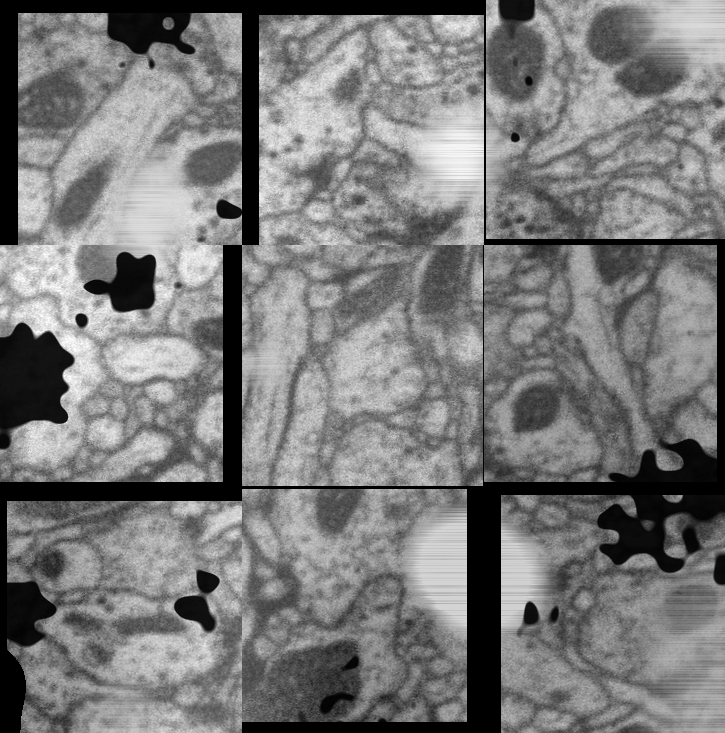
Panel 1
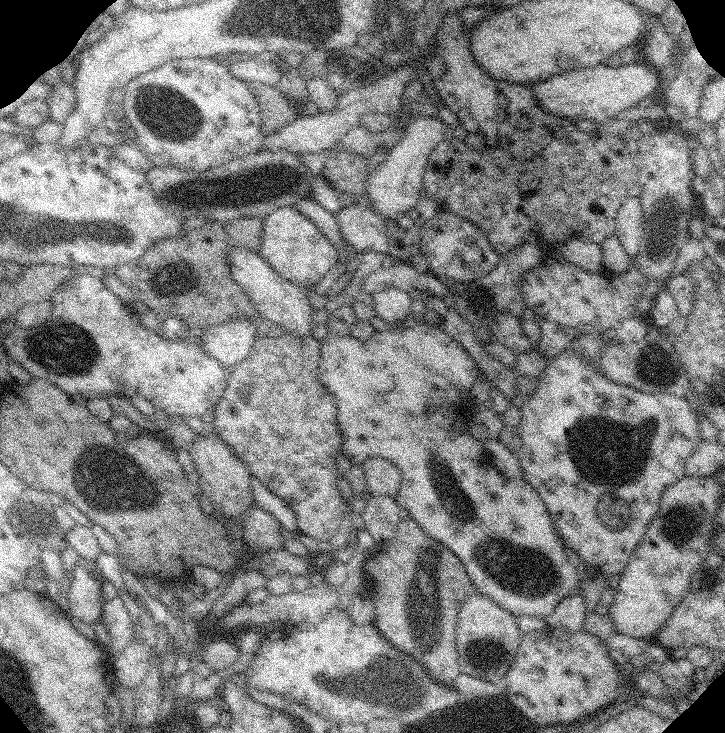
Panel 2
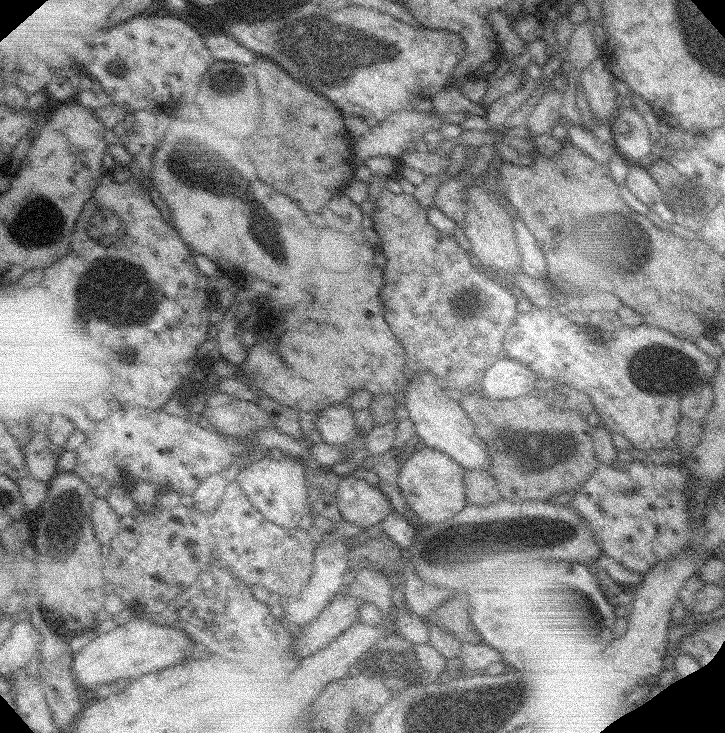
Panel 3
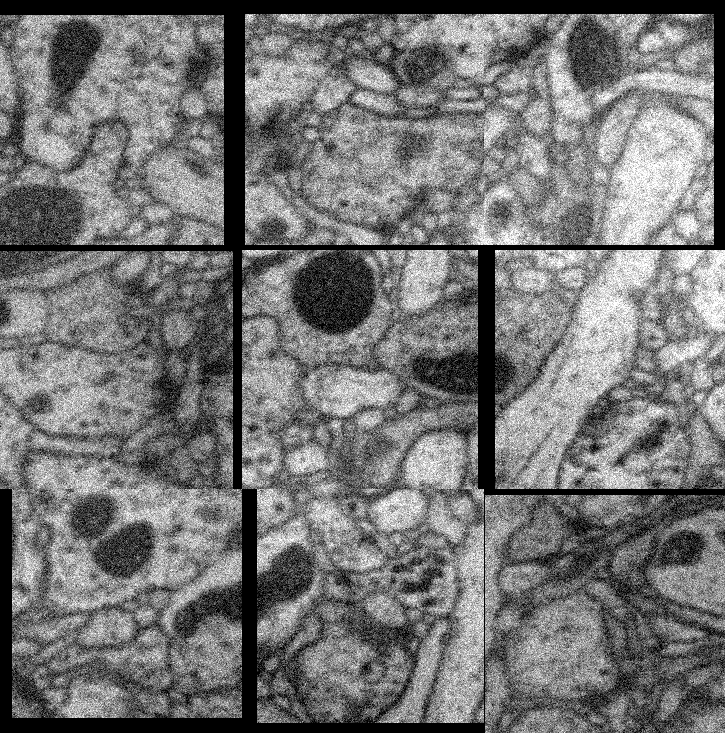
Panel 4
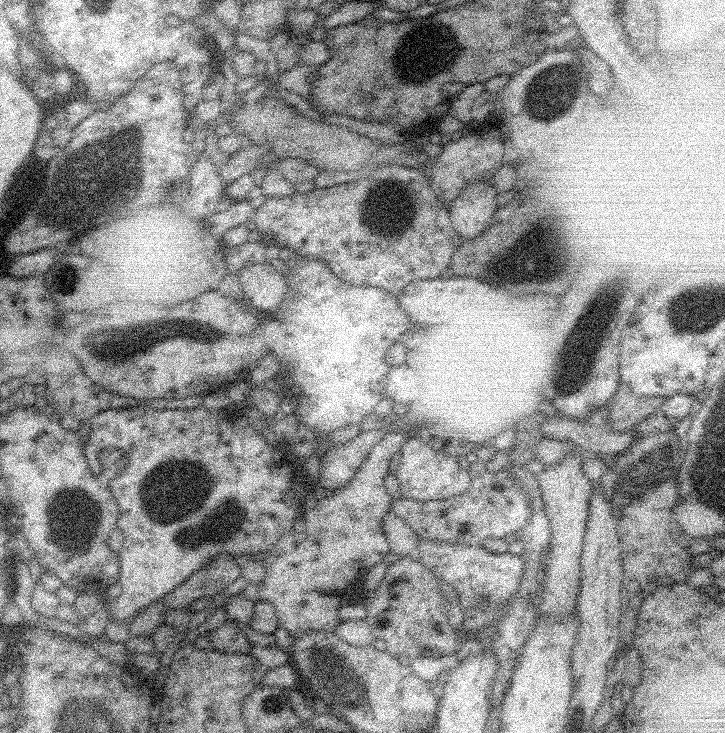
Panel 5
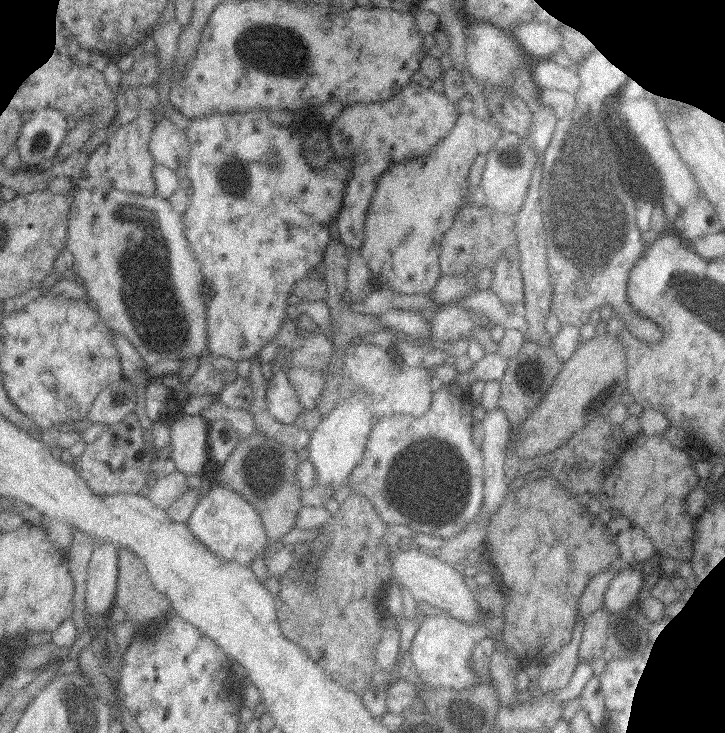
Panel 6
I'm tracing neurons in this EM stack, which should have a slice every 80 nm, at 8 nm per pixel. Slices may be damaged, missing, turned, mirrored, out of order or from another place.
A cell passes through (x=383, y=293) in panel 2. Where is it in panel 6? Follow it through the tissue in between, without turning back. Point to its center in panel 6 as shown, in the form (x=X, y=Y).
(x=283, y=405)

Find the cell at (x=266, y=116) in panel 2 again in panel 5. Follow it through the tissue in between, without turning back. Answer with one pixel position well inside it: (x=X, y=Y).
(x=625, y=410)

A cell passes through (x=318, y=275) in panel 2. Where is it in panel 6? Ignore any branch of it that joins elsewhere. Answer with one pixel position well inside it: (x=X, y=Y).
(x=229, y=527)

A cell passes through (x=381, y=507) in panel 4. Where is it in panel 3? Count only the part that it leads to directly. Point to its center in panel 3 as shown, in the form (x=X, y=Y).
(x=359, y=502)

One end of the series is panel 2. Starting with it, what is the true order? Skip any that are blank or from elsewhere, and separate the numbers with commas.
2, 3, 5, 1, 4, 6

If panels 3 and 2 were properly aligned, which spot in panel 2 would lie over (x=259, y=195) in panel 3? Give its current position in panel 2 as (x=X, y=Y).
(x=459, y=541)

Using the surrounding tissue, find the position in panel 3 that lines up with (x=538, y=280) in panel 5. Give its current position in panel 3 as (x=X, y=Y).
(x=500, y=466)

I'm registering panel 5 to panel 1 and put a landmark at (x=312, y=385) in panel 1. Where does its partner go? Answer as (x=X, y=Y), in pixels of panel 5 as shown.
(x=604, y=552)

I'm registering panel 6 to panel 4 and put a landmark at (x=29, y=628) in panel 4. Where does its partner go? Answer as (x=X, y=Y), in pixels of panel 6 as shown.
(x=187, y=66)

